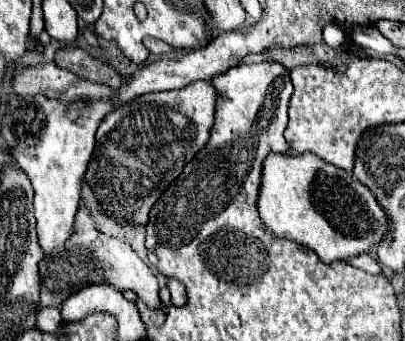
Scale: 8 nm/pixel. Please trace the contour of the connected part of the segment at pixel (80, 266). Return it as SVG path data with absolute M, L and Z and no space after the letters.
M83 205L75 215L73 235L65 241L63 251L59 253L57 249L53 249L51 253L47 253L45 259L39 263L39 275L41 275L41 299L39 299L41 307L61 307L61 303L79 289L99 281L107 281L109 285L121 291L133 289L139 295L139 299L147 303L147 307L163 309L157 293L157 279L149 271L149 267L125 241L115 243L115 239L99 233L93 225L89 211Z

